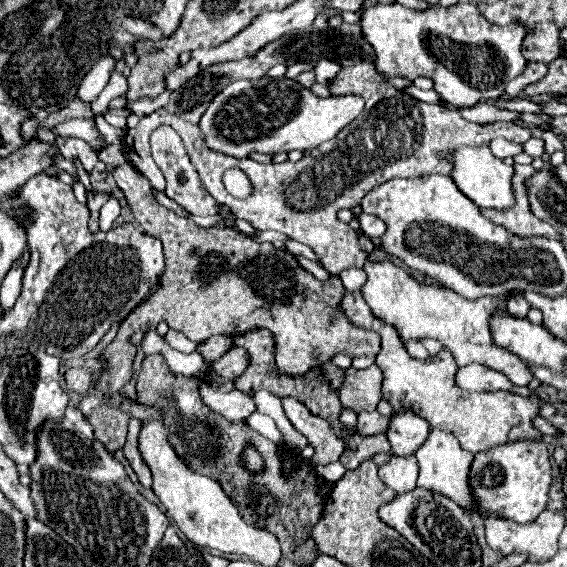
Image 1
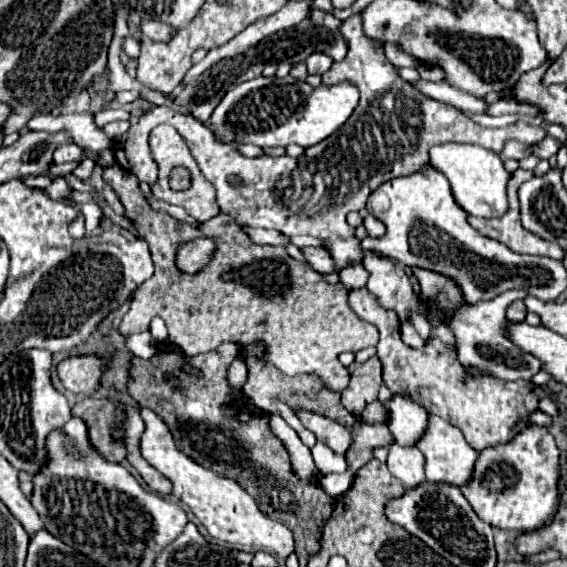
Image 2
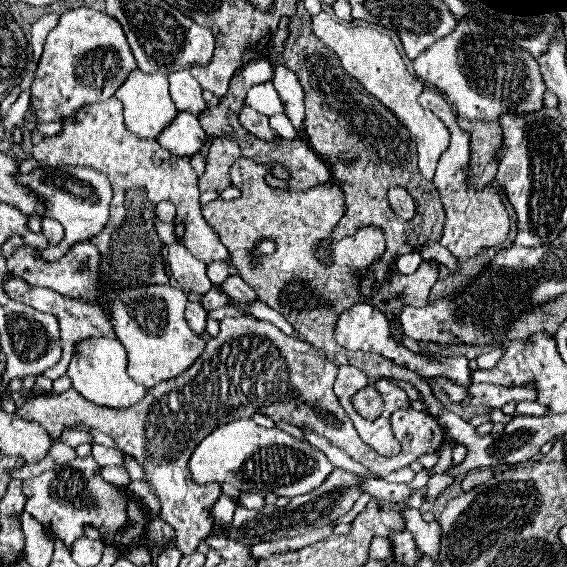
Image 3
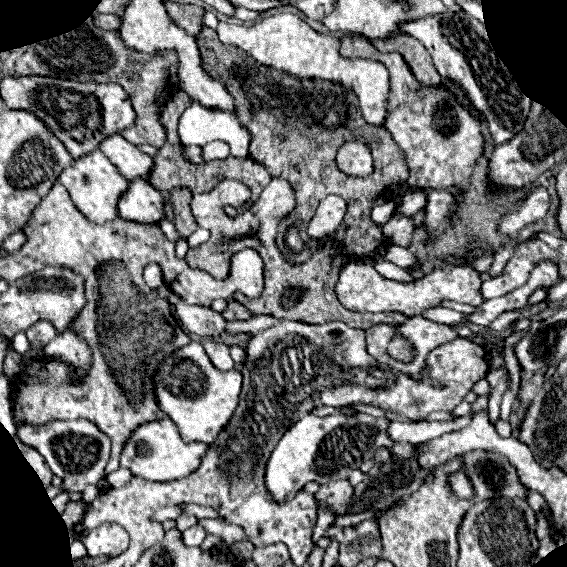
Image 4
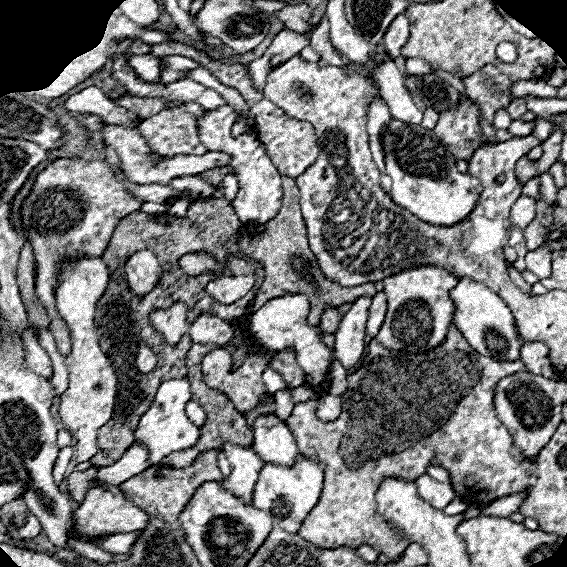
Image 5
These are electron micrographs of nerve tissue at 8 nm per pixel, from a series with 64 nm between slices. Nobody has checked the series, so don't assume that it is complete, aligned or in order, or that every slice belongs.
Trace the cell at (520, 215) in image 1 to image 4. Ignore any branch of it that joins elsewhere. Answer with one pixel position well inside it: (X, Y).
(128, 327)

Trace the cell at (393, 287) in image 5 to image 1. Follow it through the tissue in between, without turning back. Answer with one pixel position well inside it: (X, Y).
(428, 223)

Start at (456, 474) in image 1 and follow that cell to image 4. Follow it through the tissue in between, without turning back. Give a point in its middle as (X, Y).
(94, 183)

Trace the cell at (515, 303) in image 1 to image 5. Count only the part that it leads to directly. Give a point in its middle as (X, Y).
(440, 497)

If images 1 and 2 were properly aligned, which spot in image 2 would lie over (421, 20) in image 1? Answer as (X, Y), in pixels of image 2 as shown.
(419, 7)

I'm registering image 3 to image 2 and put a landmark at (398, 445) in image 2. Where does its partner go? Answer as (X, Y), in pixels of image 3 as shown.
(188, 104)

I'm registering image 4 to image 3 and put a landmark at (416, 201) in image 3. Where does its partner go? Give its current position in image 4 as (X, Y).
(370, 151)

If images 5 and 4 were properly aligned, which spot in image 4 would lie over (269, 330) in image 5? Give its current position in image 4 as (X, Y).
(240, 257)

